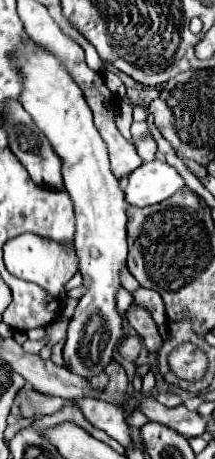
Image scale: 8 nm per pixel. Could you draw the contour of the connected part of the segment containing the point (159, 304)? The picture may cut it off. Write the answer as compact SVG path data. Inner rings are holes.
M140 287L140 289L134 293L134 303L136 303L136 305L142 305L142 307L146 307L146 309L152 313L152 317L154 317L156 325L162 325L162 323L166 323L164 301L162 301L162 297L160 297L156 291L150 291L150 289L144 289L144 287Z

